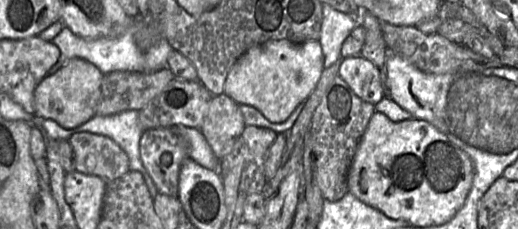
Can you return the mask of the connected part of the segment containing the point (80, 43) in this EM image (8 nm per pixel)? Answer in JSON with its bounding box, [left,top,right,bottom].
[38,21,174,76]

